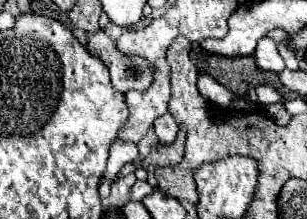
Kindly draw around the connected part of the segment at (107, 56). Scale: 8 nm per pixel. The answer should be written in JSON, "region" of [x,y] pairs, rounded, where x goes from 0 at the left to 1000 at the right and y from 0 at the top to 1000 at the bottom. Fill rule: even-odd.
{"region":[[[339,142],[287,151],[280,233],[319,260],[358,324],[365,388],[378,416],[410,425],[423,406],[476,416],[502,361],[502,306],[456,251],[404,251],[365,169]]]}

